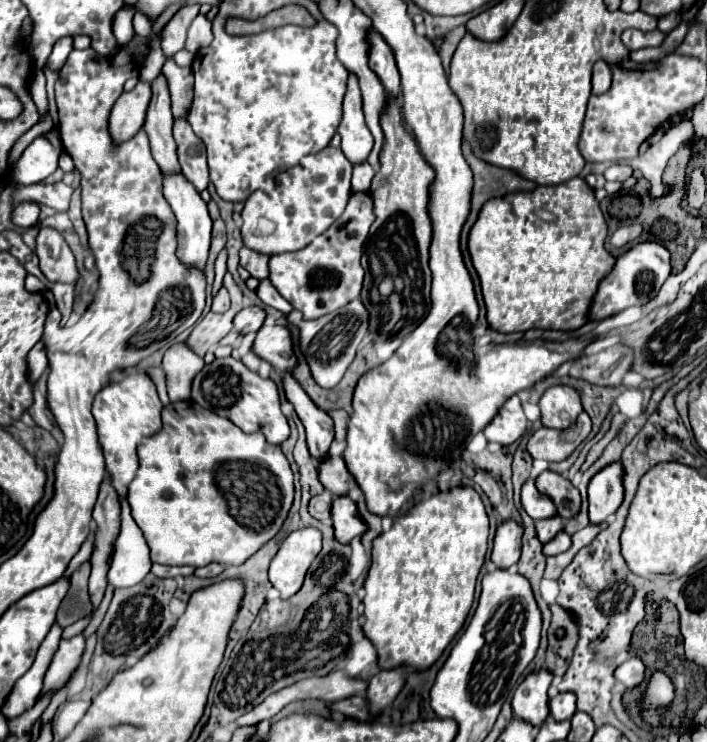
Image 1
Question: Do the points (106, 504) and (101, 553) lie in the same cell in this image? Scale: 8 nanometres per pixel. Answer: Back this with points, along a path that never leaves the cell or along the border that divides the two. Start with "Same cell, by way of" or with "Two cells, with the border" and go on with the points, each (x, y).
Same cell, by way of (108, 531)

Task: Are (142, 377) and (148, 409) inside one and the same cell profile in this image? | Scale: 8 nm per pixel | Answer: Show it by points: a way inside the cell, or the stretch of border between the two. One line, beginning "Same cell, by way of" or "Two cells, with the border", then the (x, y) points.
Same cell, by way of (140, 394)

